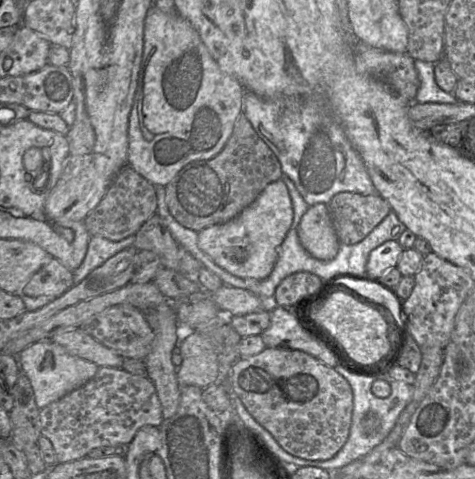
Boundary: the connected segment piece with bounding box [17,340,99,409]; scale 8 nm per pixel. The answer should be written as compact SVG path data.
M41 340L31 344L17 357L20 371L23 371L31 381L39 409L82 387L99 370L97 364L68 353L62 346L50 340Z

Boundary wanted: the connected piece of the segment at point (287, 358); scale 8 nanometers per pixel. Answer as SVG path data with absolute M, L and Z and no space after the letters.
M266 347L257 355L239 357L231 366L228 392L242 401L285 451L298 458L329 460L349 437L353 413L350 384L335 368L306 352Z

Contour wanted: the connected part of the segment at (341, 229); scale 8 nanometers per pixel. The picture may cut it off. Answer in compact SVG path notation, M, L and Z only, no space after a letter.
M340 192L329 201L328 209L341 244L363 240L391 211L380 195Z

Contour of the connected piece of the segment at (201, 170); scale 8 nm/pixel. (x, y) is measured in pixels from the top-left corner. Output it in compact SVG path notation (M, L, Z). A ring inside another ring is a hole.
M241 113L223 149L211 159L193 161L184 166L165 186L165 199L178 223L199 232L237 216L258 198L268 184L281 179L282 174L276 155Z

